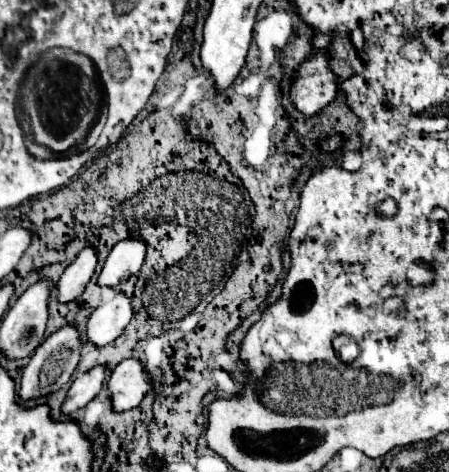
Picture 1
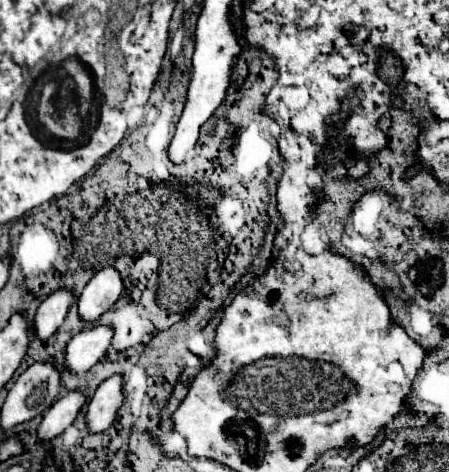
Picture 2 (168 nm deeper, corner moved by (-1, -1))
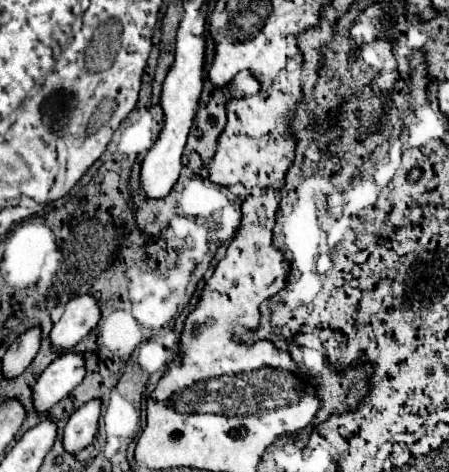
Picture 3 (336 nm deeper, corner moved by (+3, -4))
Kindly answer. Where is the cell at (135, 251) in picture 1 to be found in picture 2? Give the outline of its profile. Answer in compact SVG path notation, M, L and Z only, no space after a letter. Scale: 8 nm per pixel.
M103 268L95 272L89 284L79 296L79 314L85 320L97 320L105 310L109 310L123 292L123 276L117 268Z

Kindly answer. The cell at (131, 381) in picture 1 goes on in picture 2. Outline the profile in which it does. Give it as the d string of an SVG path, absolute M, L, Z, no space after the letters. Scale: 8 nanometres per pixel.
M113 374L93 394L87 406L87 422L91 432L107 430L119 416L123 404L123 376Z

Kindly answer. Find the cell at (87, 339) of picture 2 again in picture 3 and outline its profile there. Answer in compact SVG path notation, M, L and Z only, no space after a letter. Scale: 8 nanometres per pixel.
M77 353L59 355L37 379L31 401L37 415L47 415L61 399L65 399L85 377L83 357Z

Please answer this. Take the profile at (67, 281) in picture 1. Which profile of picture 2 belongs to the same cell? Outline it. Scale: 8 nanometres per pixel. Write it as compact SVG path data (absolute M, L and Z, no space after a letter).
M59 288L53 294L47 296L47 300L43 300L43 304L37 310L35 316L35 328L37 328L37 336L49 338L65 320L71 304L73 304L75 296L71 288Z

